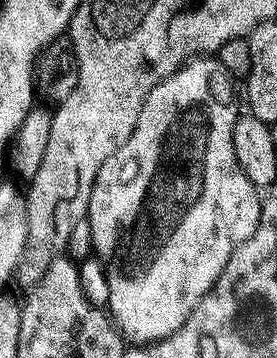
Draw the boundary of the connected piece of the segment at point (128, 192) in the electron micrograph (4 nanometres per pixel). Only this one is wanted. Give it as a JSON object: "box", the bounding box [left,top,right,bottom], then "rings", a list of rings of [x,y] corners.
{"box":[88,58,260,342],"rings":[[[195,58],[187,60],[182,67],[177,68],[173,74],[164,82],[160,82],[148,94],[148,98],[142,107],[142,113],[138,119],[139,129],[151,132],[154,136],[139,135],[137,139],[132,138],[124,142],[120,150],[104,166],[100,166],[98,181],[94,183],[94,189],[90,195],[90,207],[88,216],[91,221],[97,220],[119,220],[122,225],[118,232],[122,235],[122,240],[126,245],[122,248],[122,253],[111,263],[108,268],[108,286],[110,287],[109,307],[114,308],[112,316],[120,325],[121,331],[128,334],[130,332],[131,341],[134,342],[153,342],[162,340],[170,333],[175,332],[180,324],[183,324],[188,314],[192,314],[195,302],[197,302],[202,293],[210,289],[210,285],[216,282],[216,278],[224,270],[226,260],[232,258],[234,245],[240,242],[248,242],[250,230],[258,224],[258,214],[260,211],[260,192],[244,178],[240,166],[234,163],[234,151],[232,150],[232,130],[235,122],[238,121],[240,109],[234,101],[235,77],[217,58]]]}

